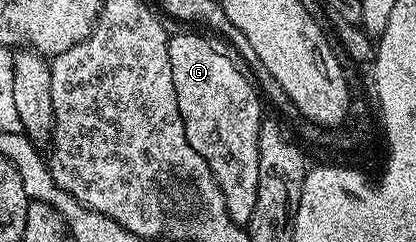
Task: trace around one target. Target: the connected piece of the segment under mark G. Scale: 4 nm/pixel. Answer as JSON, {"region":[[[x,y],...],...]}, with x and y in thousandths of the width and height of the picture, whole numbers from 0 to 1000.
{"region":[[[462,120],[406,140],[404,215],[418,384],[428,401],[428,467],[447,533],[447,583],[457,583],[457,603],[500,669],[536,781],[553,897],[565,921],[594,930],[601,880],[611,880],[611,831],[620,831],[627,397],[618,347],[589,306],[579,264],[546,207],[526,211],[498,153],[498,140]]]}

